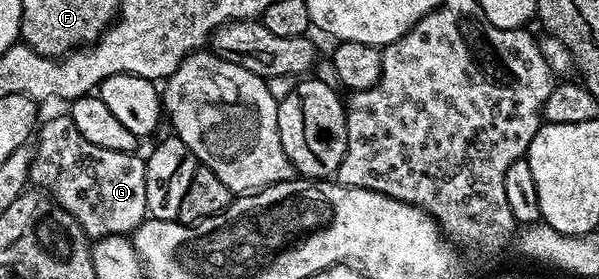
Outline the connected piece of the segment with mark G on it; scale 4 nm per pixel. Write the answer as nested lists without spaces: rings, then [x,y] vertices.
[[[67,115],[53,117],[44,125],[45,122],[35,137],[30,182],[55,198],[81,224],[86,237],[124,237],[147,220],[144,156],[95,147],[95,143],[83,139],[79,127]]]

